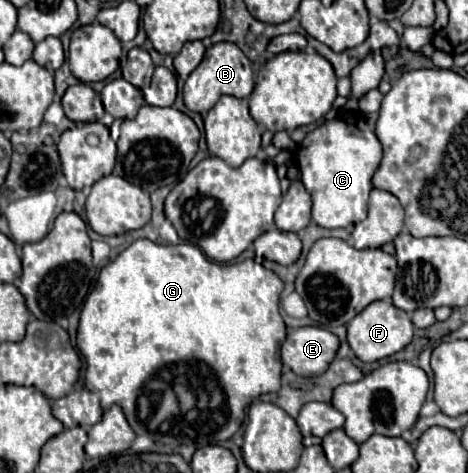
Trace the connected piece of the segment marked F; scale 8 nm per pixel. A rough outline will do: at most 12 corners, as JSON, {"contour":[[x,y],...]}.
{"contour":[[373,301],[347,325],[357,359],[373,363],[413,337],[409,315]]}

